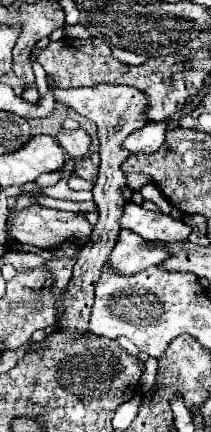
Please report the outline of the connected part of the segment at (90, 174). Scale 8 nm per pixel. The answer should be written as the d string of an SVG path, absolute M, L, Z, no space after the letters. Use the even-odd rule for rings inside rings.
M92 152L88 158L84 158L84 160L78 160L78 162L76 162L74 174L76 174L76 176L80 176L80 178L84 178L84 180L96 182L98 164L100 164L100 154L98 154L98 152Z

